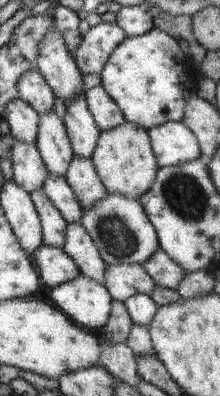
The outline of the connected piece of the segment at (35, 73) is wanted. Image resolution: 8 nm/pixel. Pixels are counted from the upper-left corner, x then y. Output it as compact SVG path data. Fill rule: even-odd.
M30 69L16 83L18 96L26 101L39 115L53 110L55 95L38 69Z

